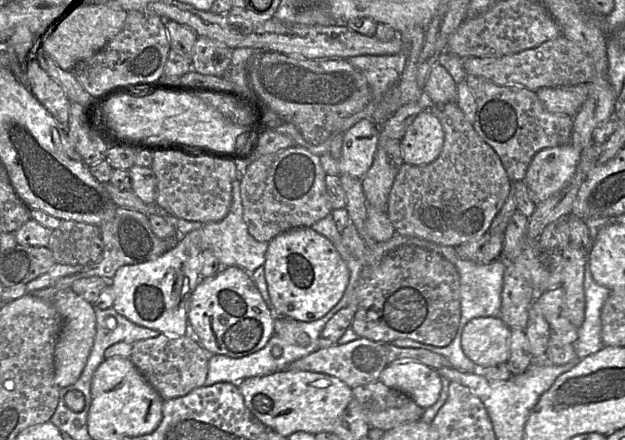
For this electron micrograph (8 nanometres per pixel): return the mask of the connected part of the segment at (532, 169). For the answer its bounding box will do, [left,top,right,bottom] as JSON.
[525,142,581,204]

